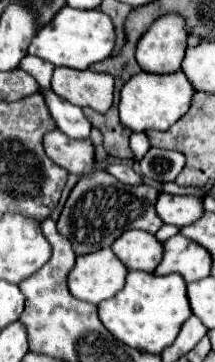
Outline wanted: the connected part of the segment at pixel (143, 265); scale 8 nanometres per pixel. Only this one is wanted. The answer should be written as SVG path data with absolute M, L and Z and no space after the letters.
M145 230L125 232L113 242L111 250L129 270L153 272L163 258L163 244L155 238L155 234Z

